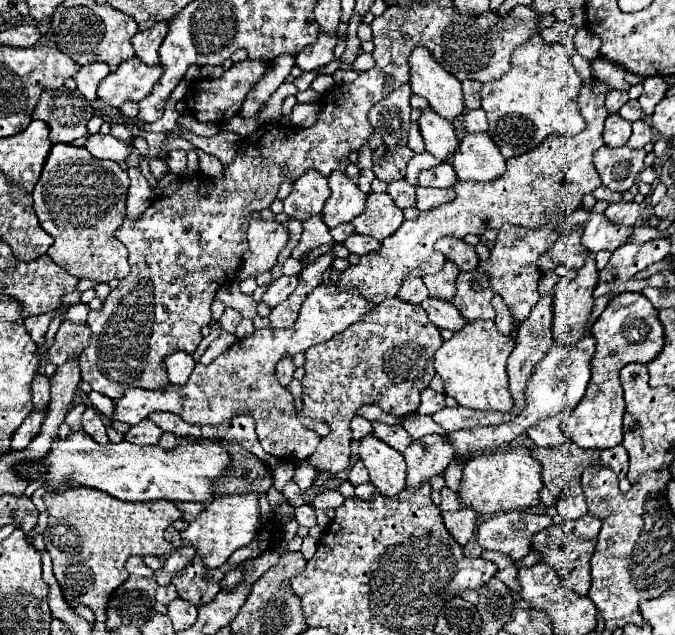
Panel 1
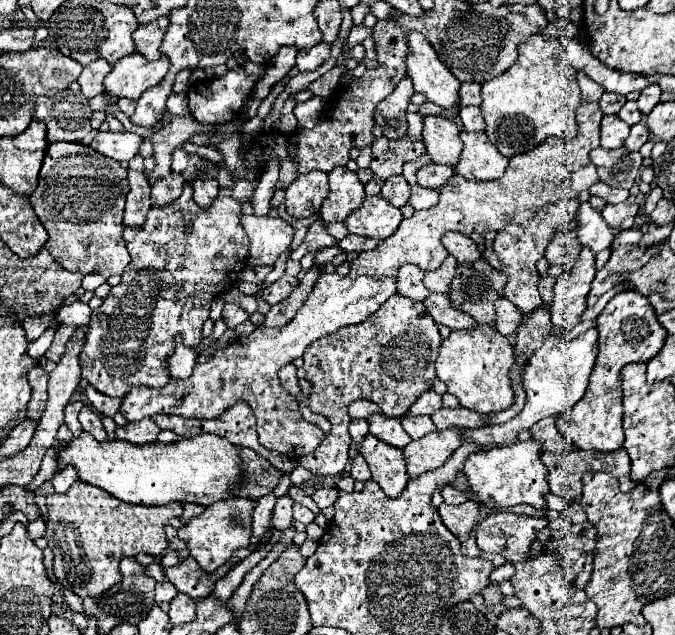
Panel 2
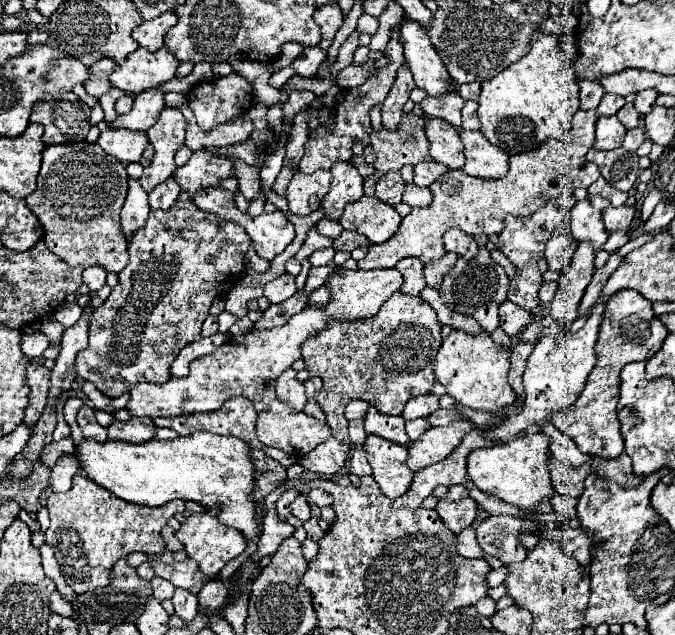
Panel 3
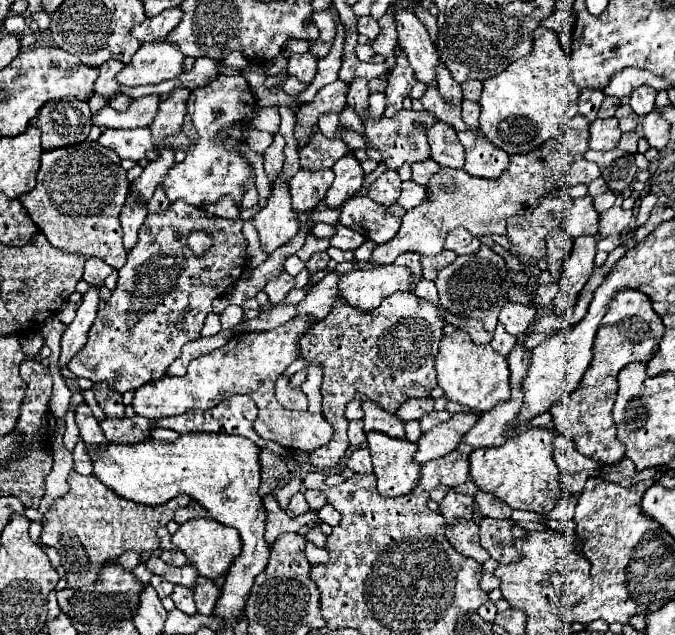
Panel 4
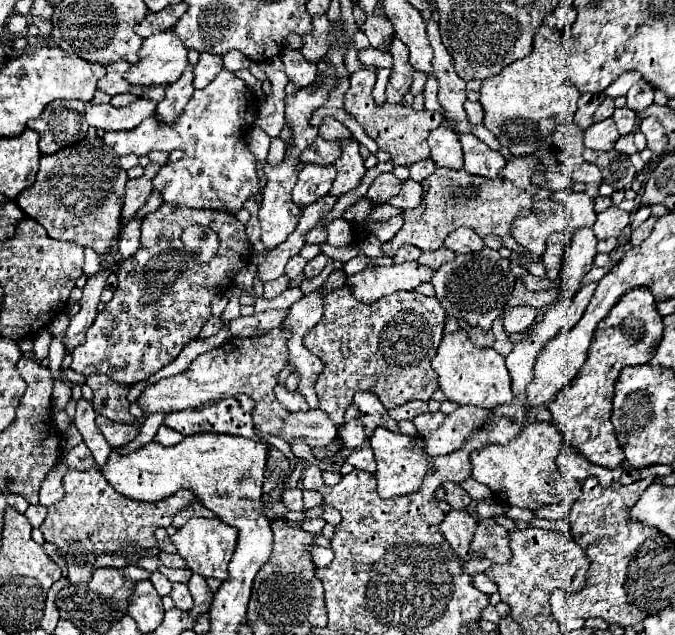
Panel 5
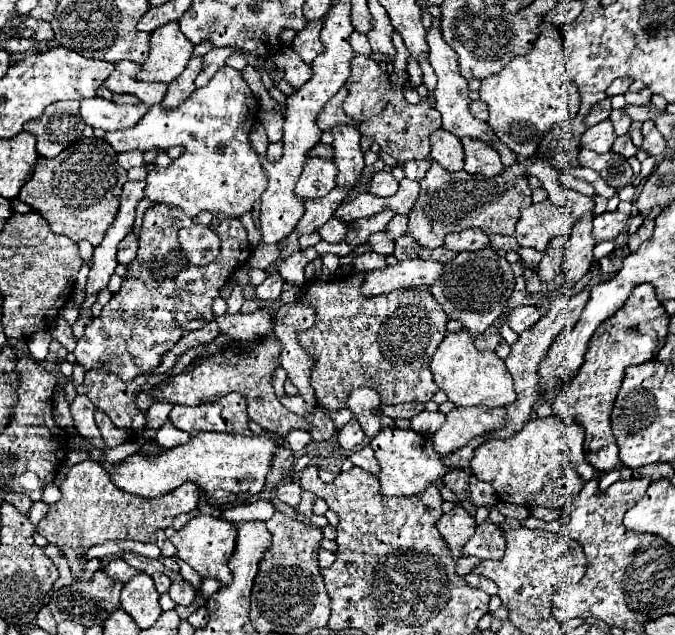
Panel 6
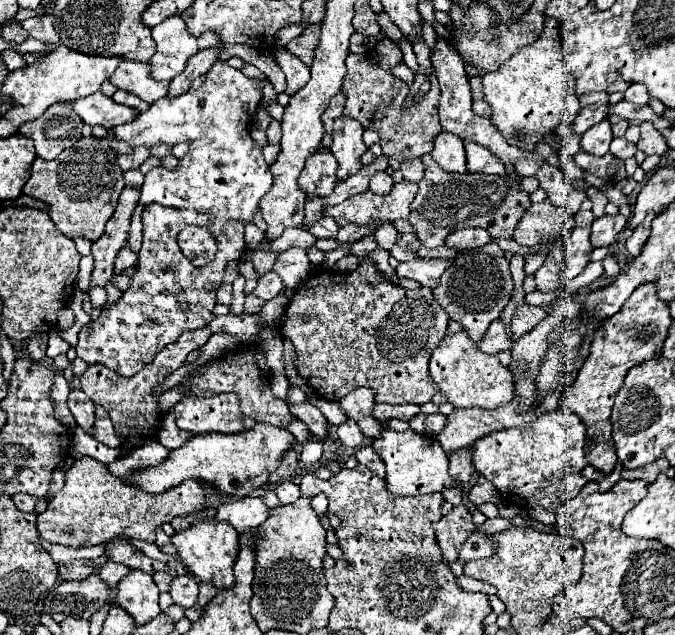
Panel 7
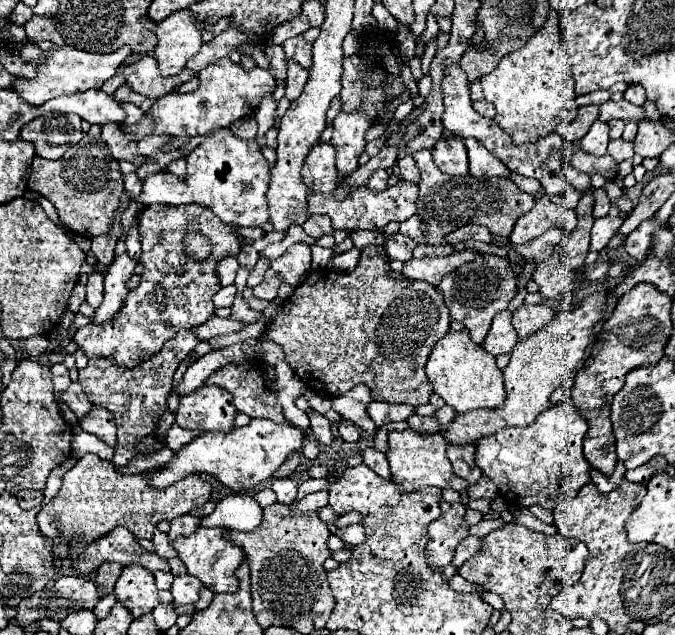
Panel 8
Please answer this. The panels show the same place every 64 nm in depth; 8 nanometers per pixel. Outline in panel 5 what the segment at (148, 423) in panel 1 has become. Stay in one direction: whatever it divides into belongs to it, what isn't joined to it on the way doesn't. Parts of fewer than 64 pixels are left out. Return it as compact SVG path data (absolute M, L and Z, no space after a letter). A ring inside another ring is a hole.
M96 416L96 424L98 424L98 428L102 430L104 438L108 440L108 444L112 448L120 448L120 446L128 444L130 440L134 440L136 434L138 434L138 428L142 424L142 420L144 418L138 418L136 428L132 428L132 426L126 426L126 424L116 424L116 422L108 420L106 416Z

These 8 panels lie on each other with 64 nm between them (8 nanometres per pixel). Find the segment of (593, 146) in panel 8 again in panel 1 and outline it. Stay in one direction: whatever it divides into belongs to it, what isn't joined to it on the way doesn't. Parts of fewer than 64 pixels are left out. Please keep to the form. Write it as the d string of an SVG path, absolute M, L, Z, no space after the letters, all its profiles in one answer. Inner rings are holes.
M610 114L606 118L606 124L604 124L604 144L610 146L610 148L616 148L616 146L624 146L630 138L630 122L624 120L620 114Z

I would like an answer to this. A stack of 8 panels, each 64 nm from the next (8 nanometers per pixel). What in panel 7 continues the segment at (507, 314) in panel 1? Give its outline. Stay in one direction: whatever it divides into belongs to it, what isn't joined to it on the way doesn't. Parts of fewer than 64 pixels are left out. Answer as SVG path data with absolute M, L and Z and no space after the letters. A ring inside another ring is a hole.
M530 304L518 306L516 312L514 312L514 316L512 316L512 324L510 324L514 340L518 340L526 332L534 330L536 324L540 324L546 316L548 316L548 312L542 306L530 306Z

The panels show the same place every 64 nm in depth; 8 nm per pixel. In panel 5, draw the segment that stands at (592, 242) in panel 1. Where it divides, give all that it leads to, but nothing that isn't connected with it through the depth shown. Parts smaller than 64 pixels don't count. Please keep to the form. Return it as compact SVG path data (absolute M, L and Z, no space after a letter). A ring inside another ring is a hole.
M552 192L552 200L562 202L570 208L570 232L574 234L576 228L582 226L592 226L596 222L596 212L594 212L594 198L586 196L584 192Z

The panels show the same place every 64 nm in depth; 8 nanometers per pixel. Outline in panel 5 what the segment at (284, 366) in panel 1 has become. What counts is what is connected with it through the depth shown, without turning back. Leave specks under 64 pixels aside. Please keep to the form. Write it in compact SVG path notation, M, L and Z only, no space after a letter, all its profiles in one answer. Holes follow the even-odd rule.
M278 384L276 388L274 388L274 392L276 392L276 400L288 410L288 412L304 412L304 410L308 410L308 404L306 404L306 400L304 400L304 396L300 396L300 392L288 392L286 388L284 388L284 384Z

